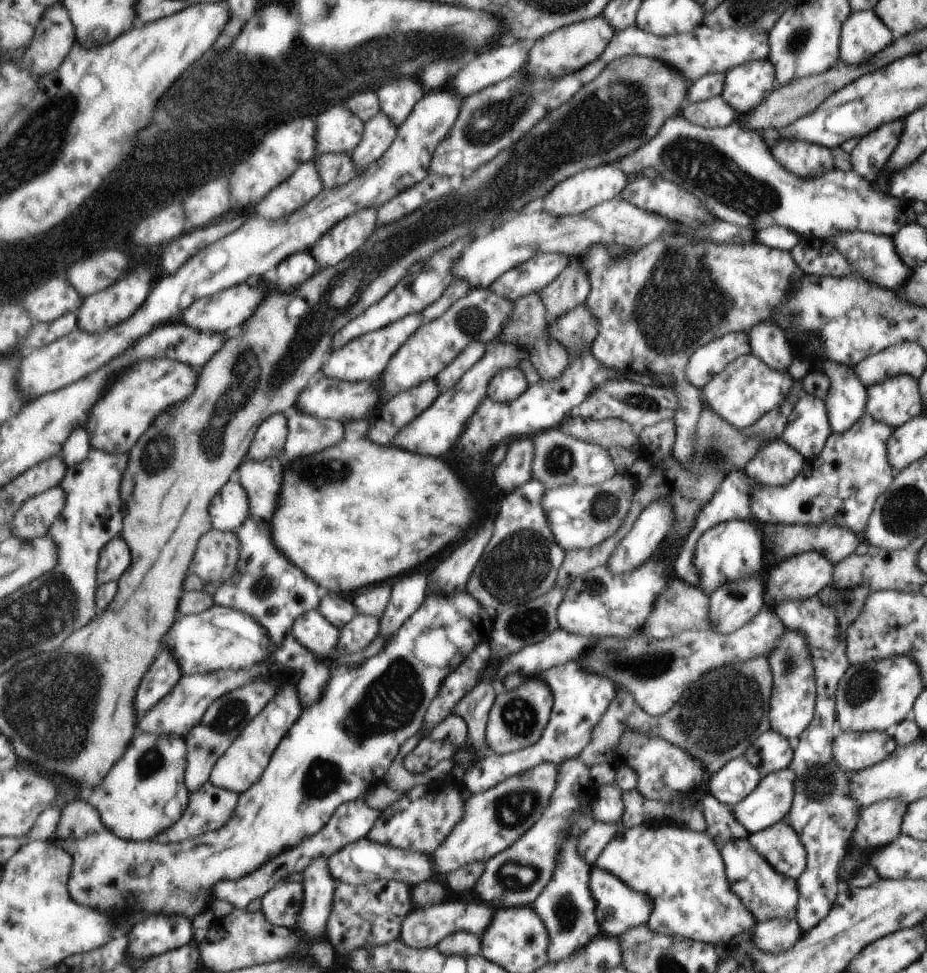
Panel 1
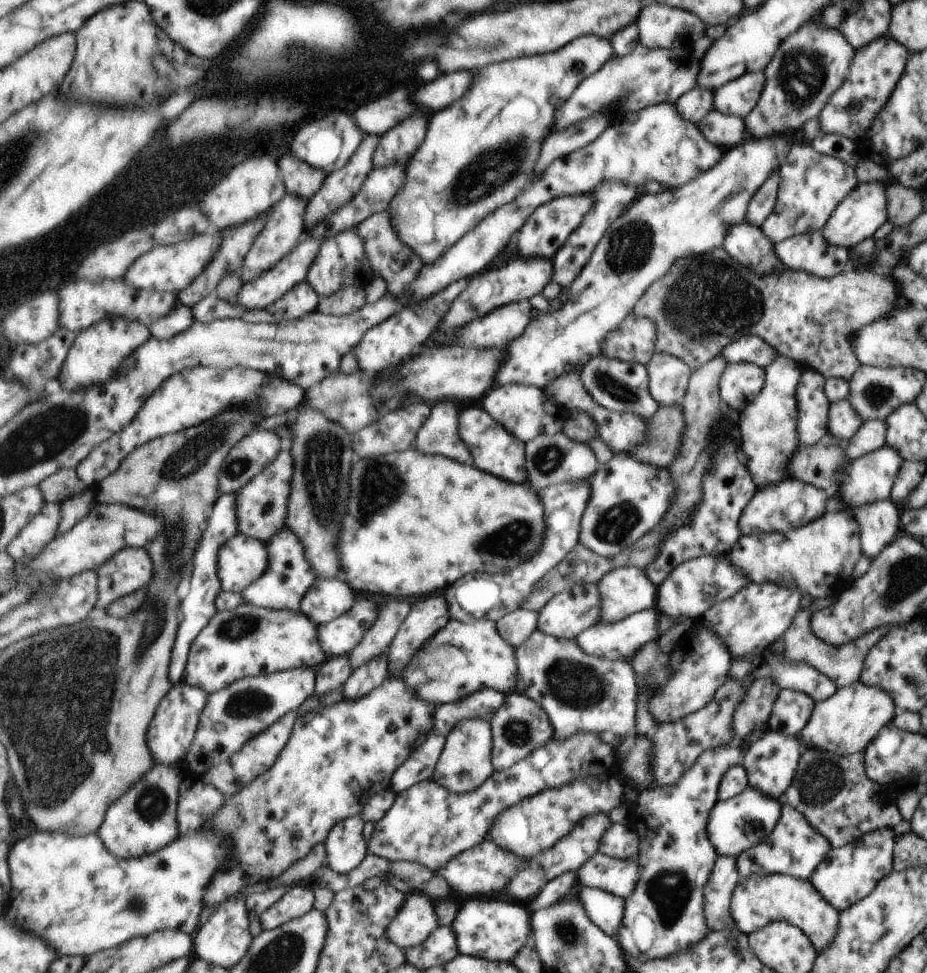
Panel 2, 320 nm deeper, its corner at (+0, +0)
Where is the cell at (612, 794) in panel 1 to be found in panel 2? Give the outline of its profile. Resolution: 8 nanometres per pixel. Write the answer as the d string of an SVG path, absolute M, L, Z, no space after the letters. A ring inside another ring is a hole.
M610 823L600 838L598 852L622 861L635 859L638 855L638 835L625 824Z

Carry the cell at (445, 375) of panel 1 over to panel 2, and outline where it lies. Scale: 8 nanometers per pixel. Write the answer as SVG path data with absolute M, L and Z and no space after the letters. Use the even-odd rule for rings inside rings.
M441 402L417 435L417 448L425 454L443 454L463 464L473 464L468 444L460 435L460 416L451 402Z

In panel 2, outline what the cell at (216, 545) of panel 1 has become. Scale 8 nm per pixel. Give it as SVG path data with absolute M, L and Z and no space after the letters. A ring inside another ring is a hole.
M243 533L235 535L219 553L218 575L222 590L238 597L257 582L269 566L270 554L265 542Z

